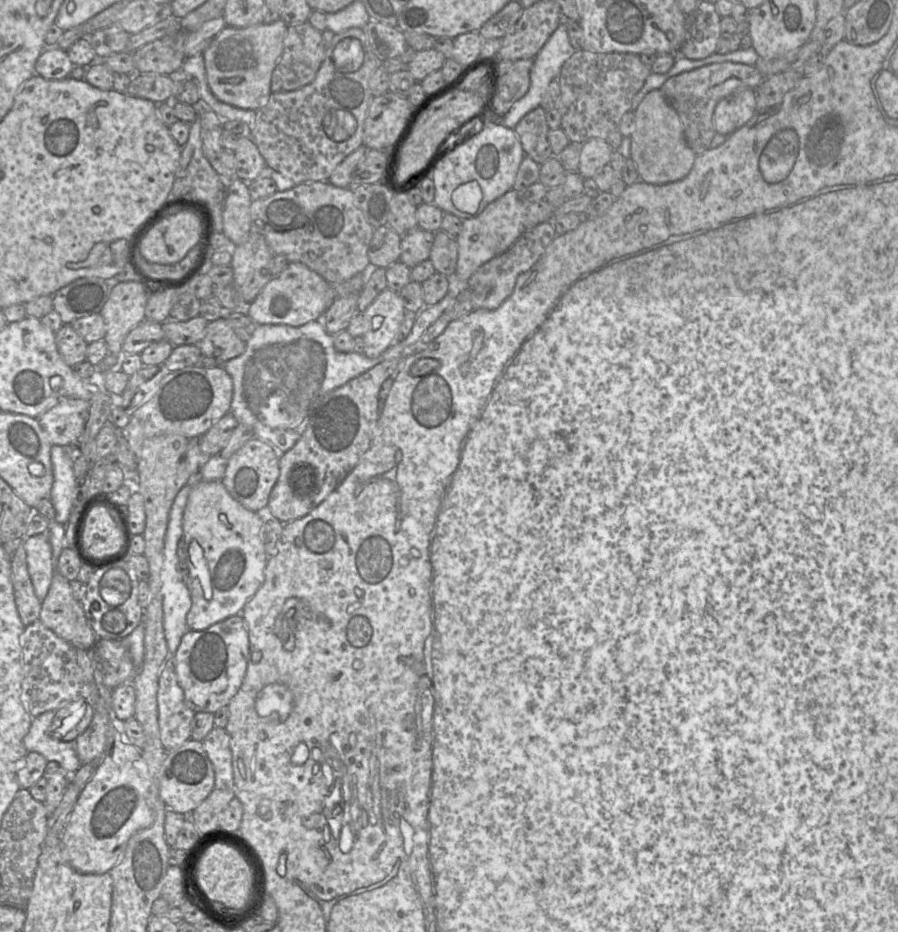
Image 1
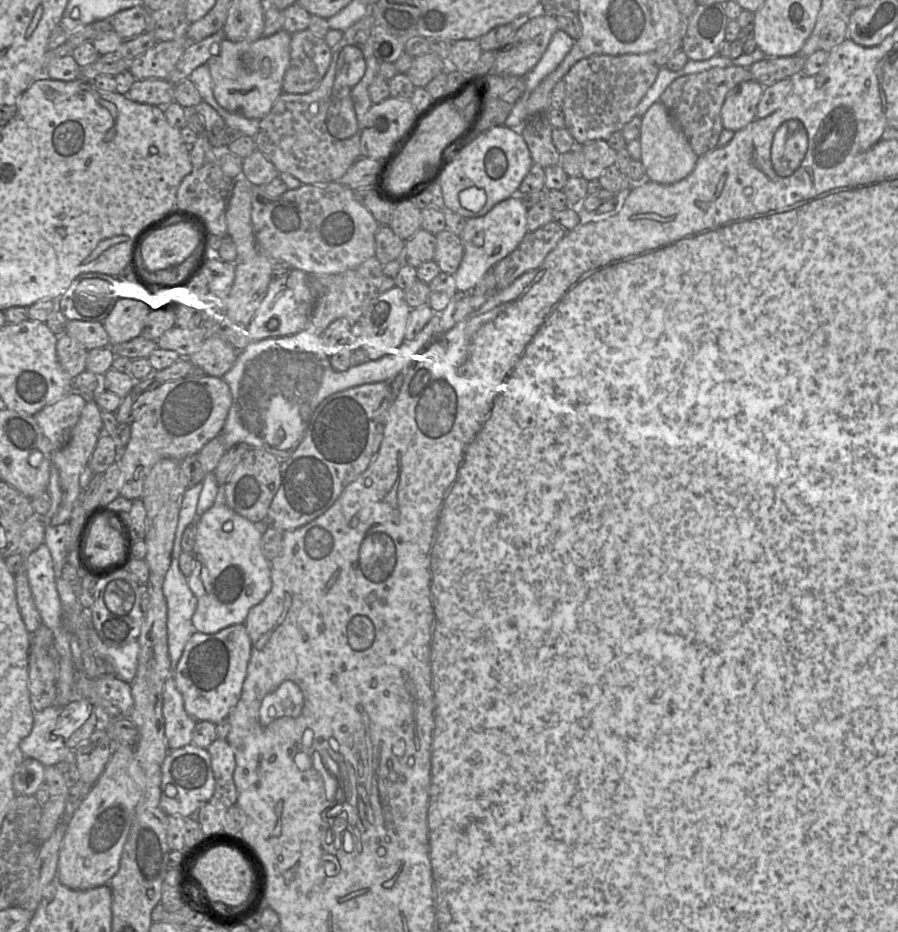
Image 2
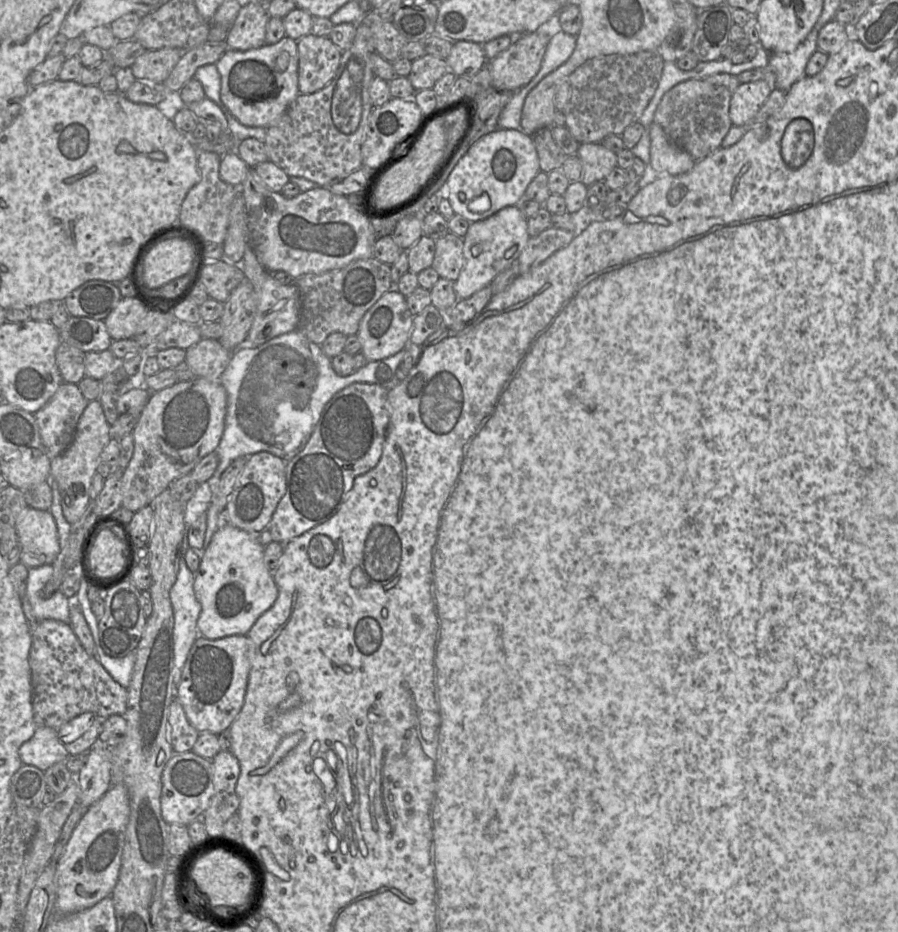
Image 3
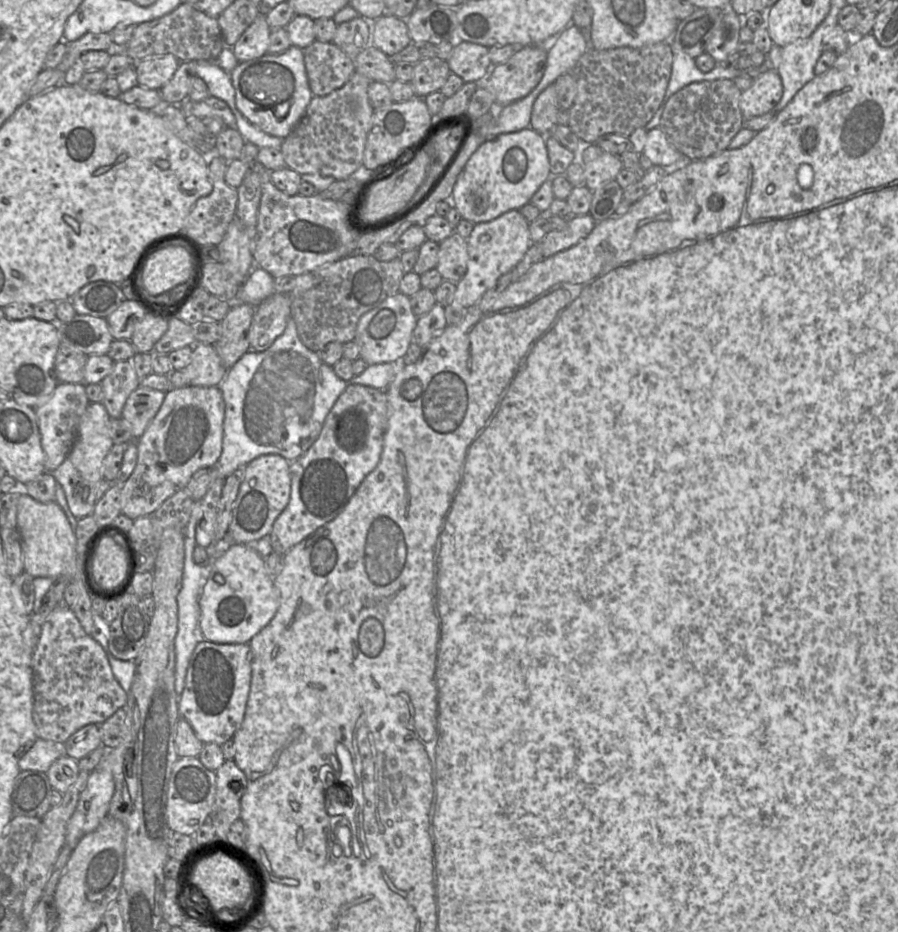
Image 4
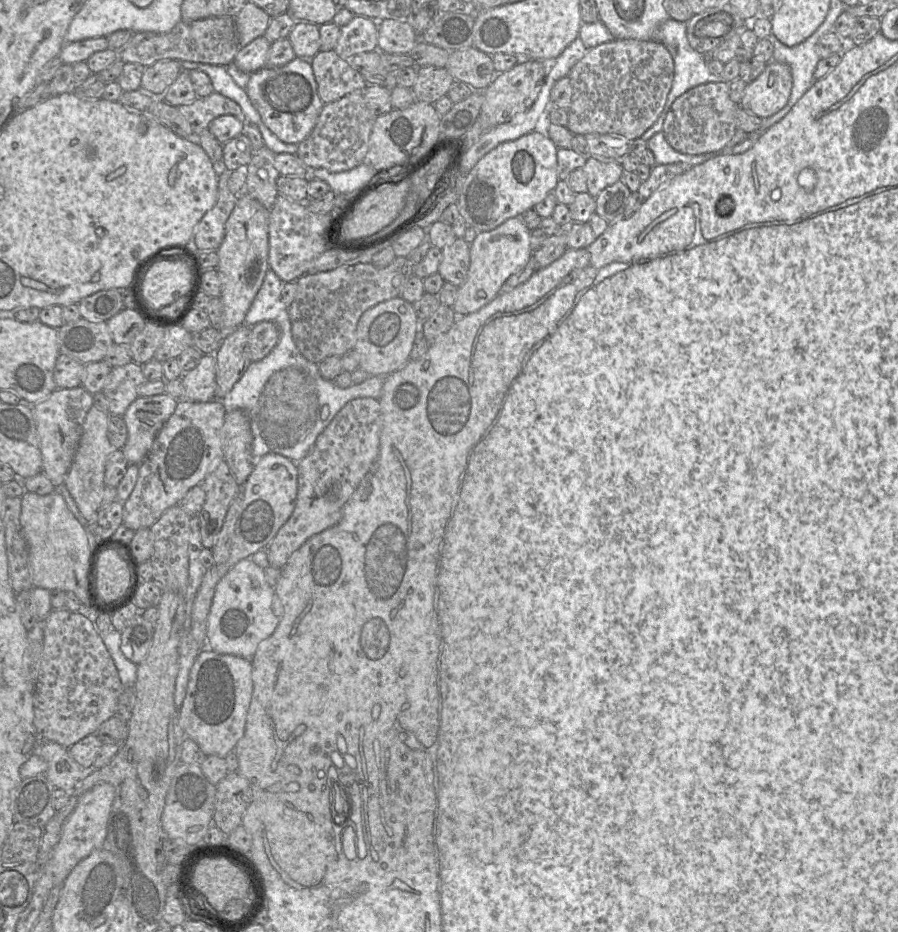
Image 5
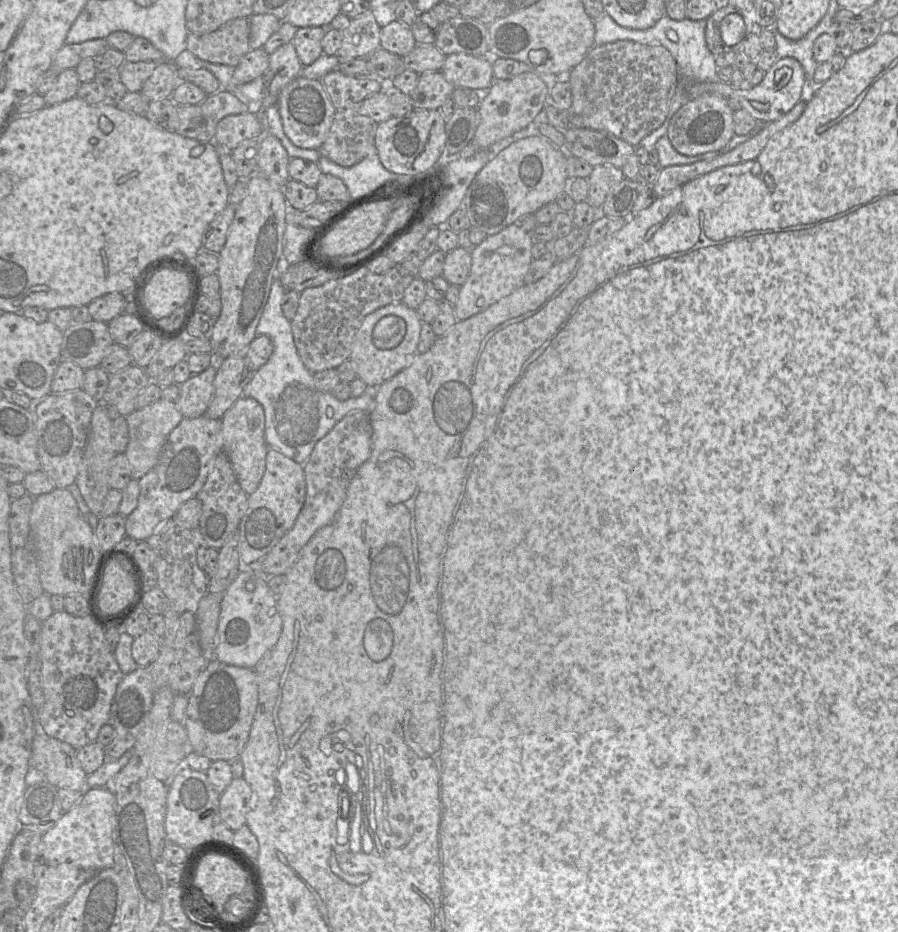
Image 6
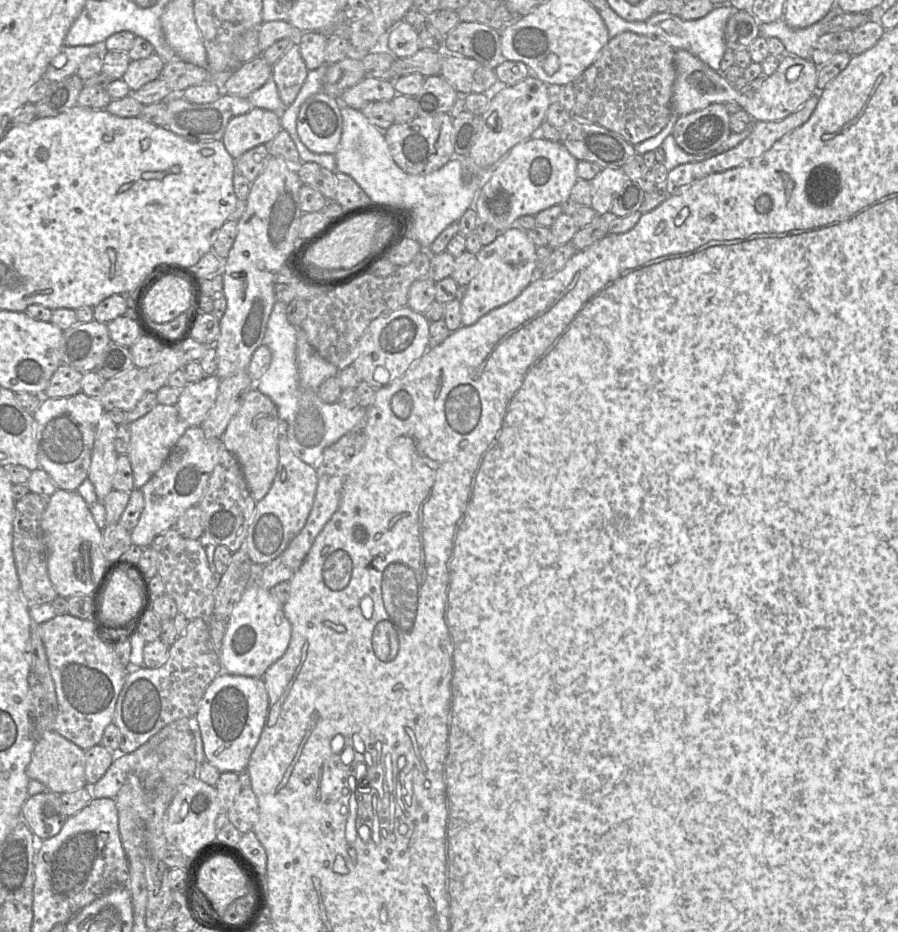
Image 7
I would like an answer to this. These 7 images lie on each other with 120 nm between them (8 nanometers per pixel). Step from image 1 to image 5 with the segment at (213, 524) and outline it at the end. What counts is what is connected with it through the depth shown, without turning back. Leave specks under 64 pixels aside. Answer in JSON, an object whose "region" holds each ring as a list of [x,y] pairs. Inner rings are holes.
{"region":[[[250,558],[240,560],[218,583],[208,616],[207,648],[220,654],[231,654],[251,659],[259,644],[277,629],[283,608],[278,601],[275,588],[266,579],[265,569]]]}

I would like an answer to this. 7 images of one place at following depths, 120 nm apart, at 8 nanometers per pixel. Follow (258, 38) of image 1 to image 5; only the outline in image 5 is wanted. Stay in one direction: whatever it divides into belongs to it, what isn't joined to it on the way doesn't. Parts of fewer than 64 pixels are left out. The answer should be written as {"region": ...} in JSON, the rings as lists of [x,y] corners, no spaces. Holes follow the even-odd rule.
{"region":[[[299,57],[286,65],[264,66],[252,73],[246,92],[265,126],[281,141],[290,144],[299,144],[311,134],[325,105],[318,94],[310,60]]]}

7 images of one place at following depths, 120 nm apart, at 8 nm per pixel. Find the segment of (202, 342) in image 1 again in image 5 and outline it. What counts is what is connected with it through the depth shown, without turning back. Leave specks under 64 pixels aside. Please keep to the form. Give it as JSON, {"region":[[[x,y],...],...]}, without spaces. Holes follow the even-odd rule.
{"region":[[[203,354],[198,365],[184,372],[184,399],[192,402],[208,402],[216,399],[216,360],[214,354]]]}

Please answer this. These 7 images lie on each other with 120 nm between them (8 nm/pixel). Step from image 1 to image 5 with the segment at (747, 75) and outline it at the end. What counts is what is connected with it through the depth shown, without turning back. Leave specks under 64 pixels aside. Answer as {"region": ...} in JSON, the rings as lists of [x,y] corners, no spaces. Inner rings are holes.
{"region":[[[711,82],[696,86],[673,102],[662,132],[676,151],[698,155],[716,154],[725,150],[737,131],[736,112],[739,107],[729,96],[729,83]]]}

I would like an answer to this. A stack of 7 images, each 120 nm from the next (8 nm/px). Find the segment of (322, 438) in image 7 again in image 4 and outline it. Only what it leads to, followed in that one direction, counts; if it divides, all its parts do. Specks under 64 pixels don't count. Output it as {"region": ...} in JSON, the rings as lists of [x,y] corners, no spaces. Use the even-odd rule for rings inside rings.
{"region":[[[254,267],[245,282],[240,286],[238,293],[236,294],[236,301],[231,303],[247,303],[253,305],[254,307],[258,306],[262,301],[275,293],[275,282],[274,278],[265,270]],[[289,318],[285,331],[265,351],[245,353],[230,369],[219,386],[224,402],[222,452],[215,466],[228,477],[237,469],[262,455],[280,455],[295,461],[303,456],[321,433],[325,419],[333,405],[349,384],[358,384],[385,390],[398,371],[401,363],[381,363],[369,365],[359,376],[349,382],[336,376],[333,368],[325,364],[319,354],[308,349],[300,340],[293,318]]]}

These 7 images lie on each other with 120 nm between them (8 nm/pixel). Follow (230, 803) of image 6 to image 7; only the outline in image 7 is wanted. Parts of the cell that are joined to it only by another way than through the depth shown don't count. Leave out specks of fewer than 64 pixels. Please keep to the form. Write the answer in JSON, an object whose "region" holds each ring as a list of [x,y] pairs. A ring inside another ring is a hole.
{"region":[[[251,787],[242,788],[226,814],[228,821],[240,833],[253,831],[253,827],[258,820],[258,800]]]}

